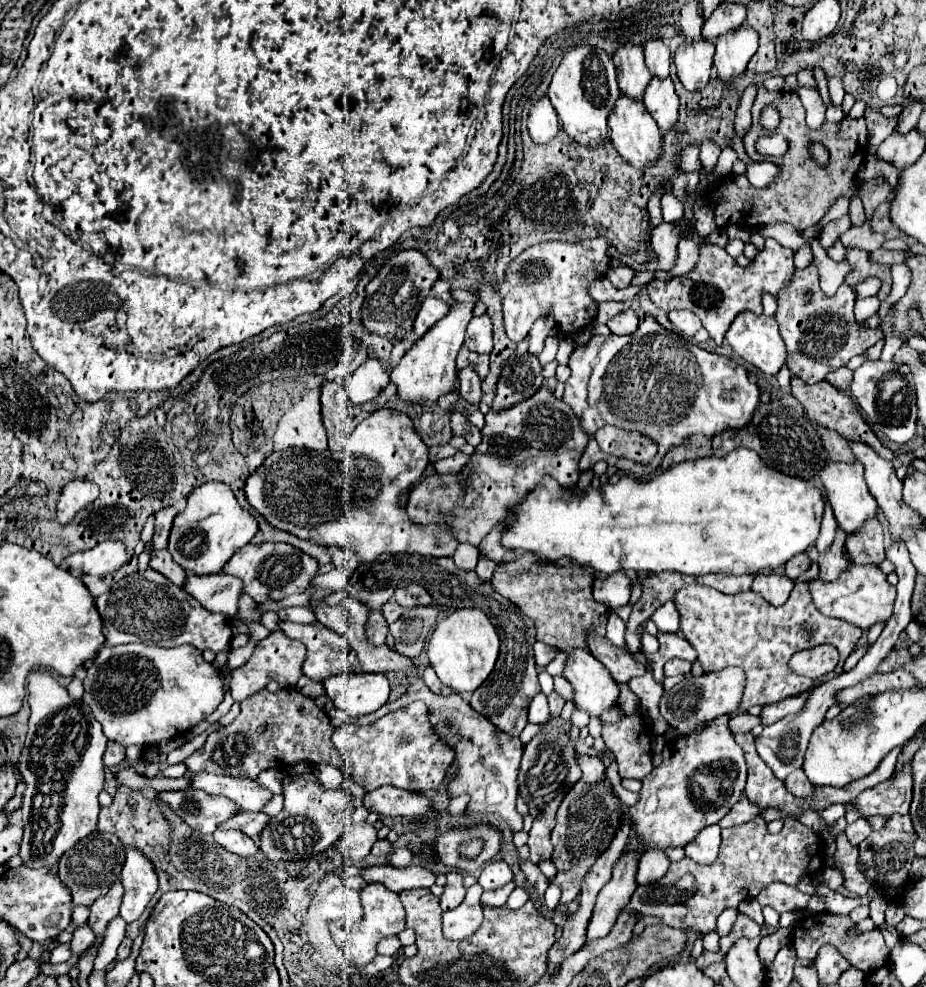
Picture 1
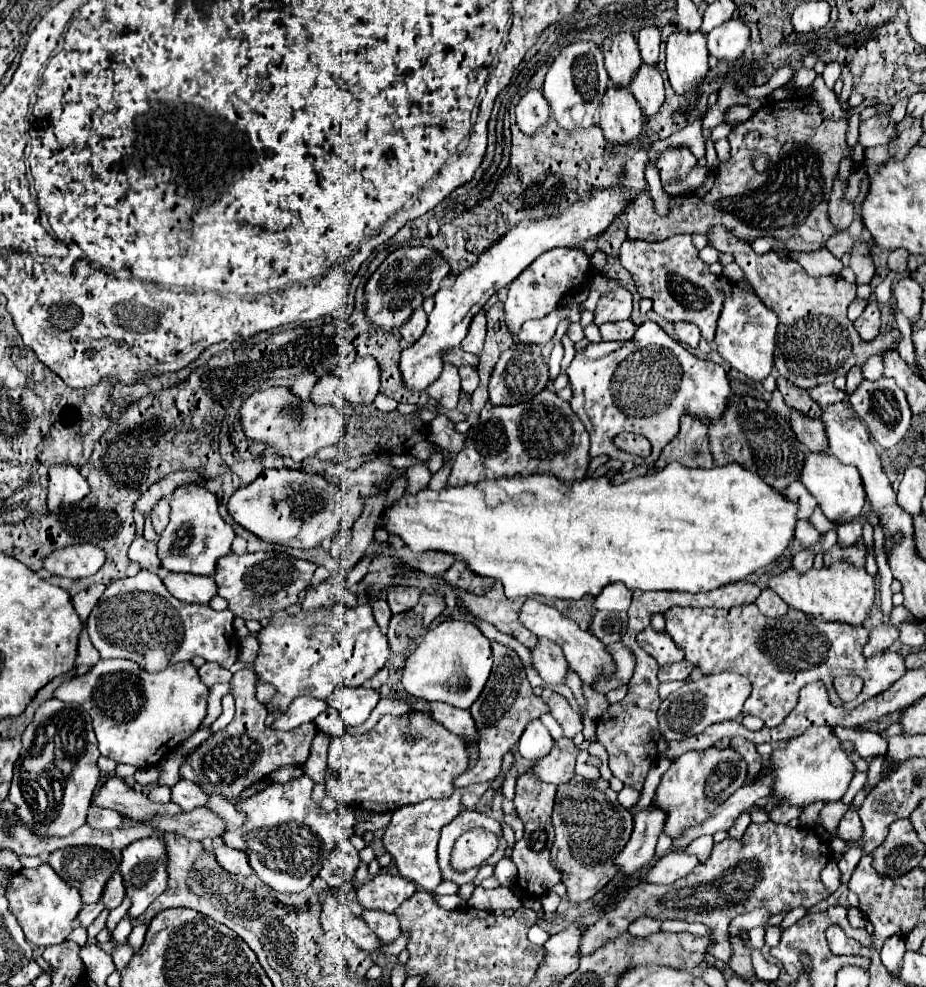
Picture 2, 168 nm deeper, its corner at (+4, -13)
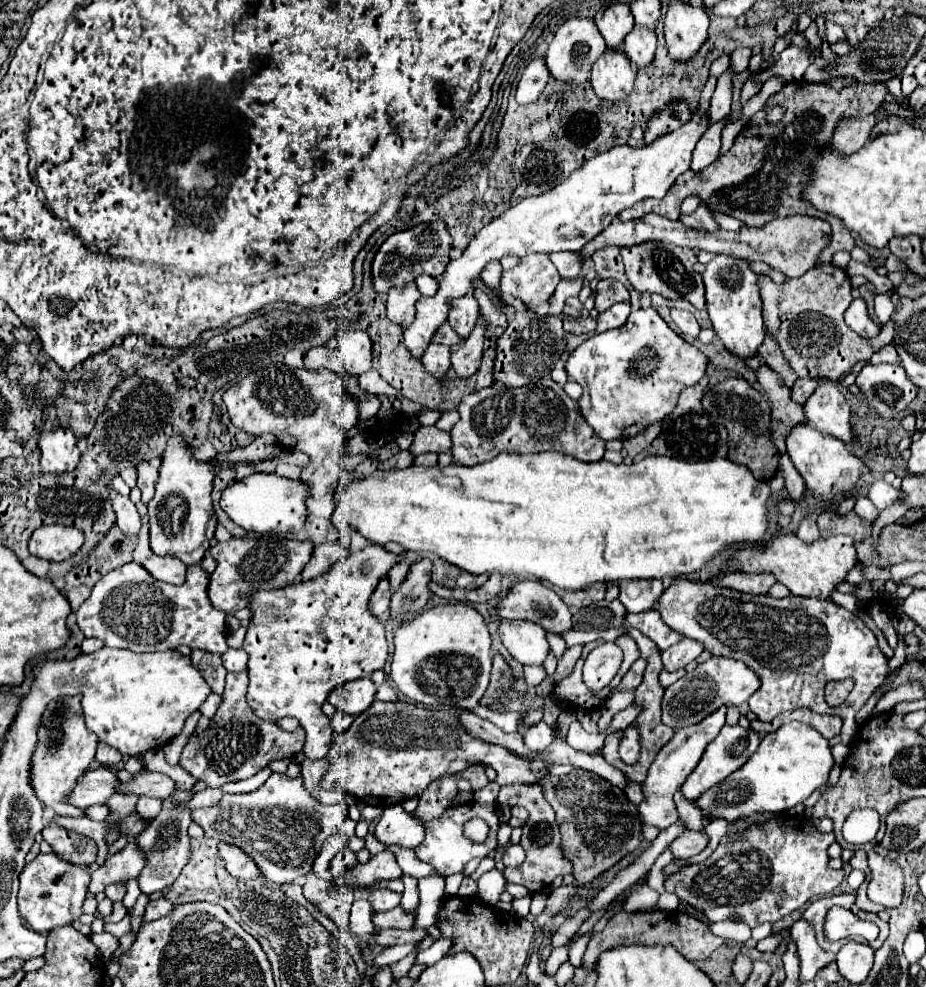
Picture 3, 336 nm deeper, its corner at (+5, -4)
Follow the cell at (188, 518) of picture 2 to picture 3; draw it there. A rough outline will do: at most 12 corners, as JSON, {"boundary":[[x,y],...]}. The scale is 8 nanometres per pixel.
{"boundary":[[181,435],[147,503],[151,551],[201,563],[215,533],[215,461]]}

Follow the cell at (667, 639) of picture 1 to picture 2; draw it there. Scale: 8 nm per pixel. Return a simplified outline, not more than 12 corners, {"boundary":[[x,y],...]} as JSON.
{"boundary":[[646,628],[638,644],[660,668],[684,660],[666,632]]}

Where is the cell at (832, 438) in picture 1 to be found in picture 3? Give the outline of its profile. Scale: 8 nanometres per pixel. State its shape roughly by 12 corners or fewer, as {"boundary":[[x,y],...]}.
{"boundary":[[763,361],[755,375],[771,401],[771,441],[783,453],[785,435],[805,423],[803,409],[779,373]]}

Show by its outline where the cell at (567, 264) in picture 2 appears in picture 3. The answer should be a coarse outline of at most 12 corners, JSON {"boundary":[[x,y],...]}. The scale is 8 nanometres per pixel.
{"boundary":[[547,255],[501,273],[501,293],[525,305],[547,301],[561,281]]}

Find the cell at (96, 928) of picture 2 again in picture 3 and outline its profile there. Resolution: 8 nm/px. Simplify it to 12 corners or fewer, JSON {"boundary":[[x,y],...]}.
{"boundary":[[125,883],[109,885],[105,893],[111,901],[125,897]]}

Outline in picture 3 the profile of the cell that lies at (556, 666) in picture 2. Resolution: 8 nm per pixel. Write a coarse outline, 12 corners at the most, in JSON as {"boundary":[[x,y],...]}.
{"boundary":[[503,621],[503,647],[521,665],[543,665],[549,643],[531,621]]}

